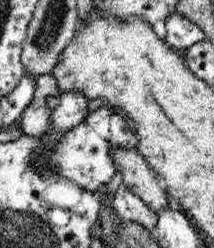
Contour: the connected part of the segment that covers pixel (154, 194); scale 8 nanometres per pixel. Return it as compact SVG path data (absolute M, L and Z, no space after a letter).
M119 146L112 153L114 166L123 177L123 184L135 193L155 214L167 207L167 195L159 183L155 172L149 167L144 157L131 148Z

